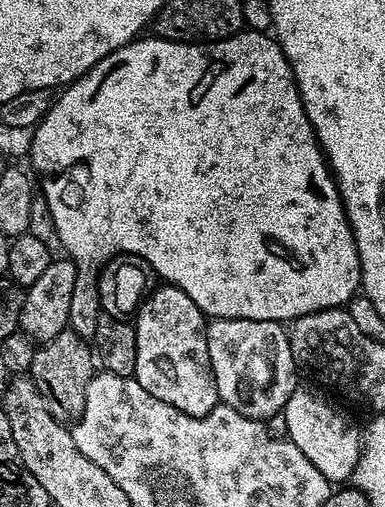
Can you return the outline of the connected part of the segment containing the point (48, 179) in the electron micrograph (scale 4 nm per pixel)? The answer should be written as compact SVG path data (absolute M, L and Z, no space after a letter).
M241 31L233 35L233 37L227 37L221 41L193 43L190 41L168 41L165 37L144 35L135 41L131 41L129 45L124 45L118 51L106 55L106 59L98 62L90 72L82 74L77 81L73 81L61 93L64 94L57 101L54 101L47 115L40 120L39 125L33 128L33 145L30 152L30 160L32 159L32 165L36 168L37 174L35 173L35 176L38 178L39 188L40 185L44 188L41 189L42 195L50 207L52 228L55 236L60 236L60 241L64 244L65 251L68 252L65 254L76 262L76 282L74 283L74 295L70 295L70 319L68 320L71 332L81 335L92 335L94 333L98 316L98 298L96 296L98 274L104 262L117 255L135 255L140 257L146 264L152 266L153 274L161 282L177 285L182 291L186 291L186 295L190 295L190 299L194 299L194 303L197 307L204 310L205 318L208 319L225 317L226 319L254 319L255 321L291 323L302 315L310 315L323 309L338 309L347 306L348 302L361 292L360 256L356 246L356 235L353 233L352 227L348 222L348 216L344 210L344 200L340 197L340 189L336 185L336 178L333 177L331 169L328 168L324 150L321 149L319 141L316 140L316 131L312 128L310 119L304 110L304 104L296 86L296 80L292 74L292 65L284 53L284 48L281 47L280 42L276 40L275 36L269 35L264 31Z

